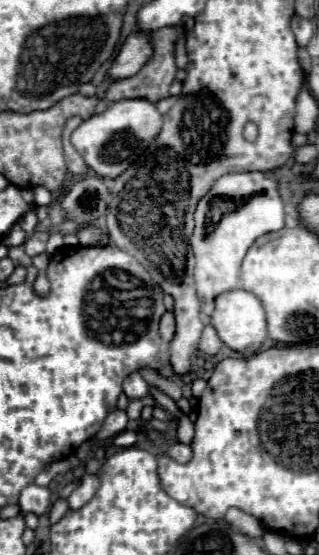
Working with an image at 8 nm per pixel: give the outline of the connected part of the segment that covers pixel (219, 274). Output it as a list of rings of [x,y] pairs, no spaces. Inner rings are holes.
[[[248,171],[248,173],[226,173],[222,175],[214,187],[200,199],[196,213],[196,229],[190,239],[190,245],[194,247],[196,255],[196,291],[202,301],[214,299],[224,291],[232,291],[238,287],[240,279],[240,263],[252,243],[270,233],[280,231],[284,227],[284,203],[280,197],[278,179],[272,173],[266,171]],[[210,197],[222,197],[232,199],[236,203],[236,209],[232,213],[208,213]]]

